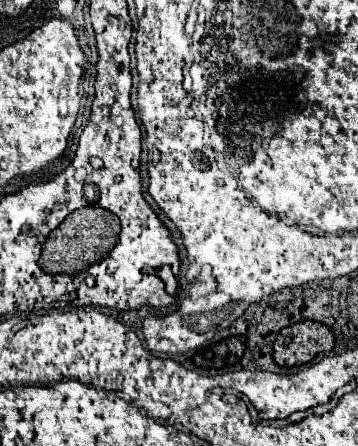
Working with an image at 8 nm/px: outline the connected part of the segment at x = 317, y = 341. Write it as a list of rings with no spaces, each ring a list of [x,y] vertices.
[[[299,321],[279,331],[273,345],[277,365],[295,367],[309,363],[319,353],[329,353],[335,347],[333,329],[319,321]]]

